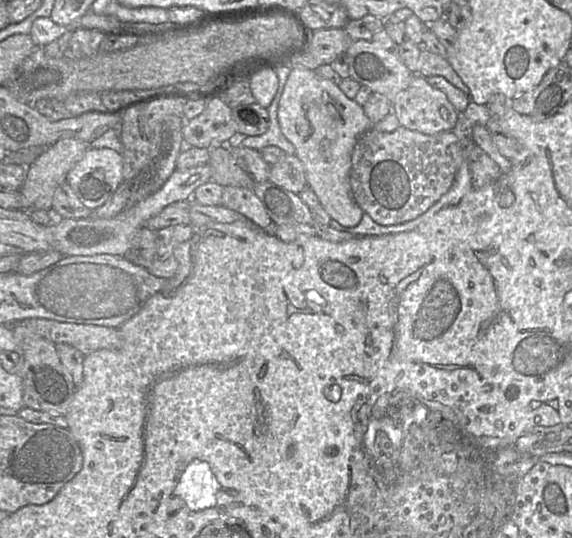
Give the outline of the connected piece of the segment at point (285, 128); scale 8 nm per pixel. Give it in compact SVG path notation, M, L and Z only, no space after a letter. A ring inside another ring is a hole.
M294 67L286 81L278 107L278 123L283 135L295 147L295 155L304 167L307 185L317 195L321 206L330 217L346 227L358 225L364 211L354 199L350 185L350 170L352 166L352 152L359 137L374 128L381 132L392 132L400 126L394 112L390 112L384 119L372 123L363 106L354 99L348 98L340 87L329 79L318 76L314 70L305 67Z

